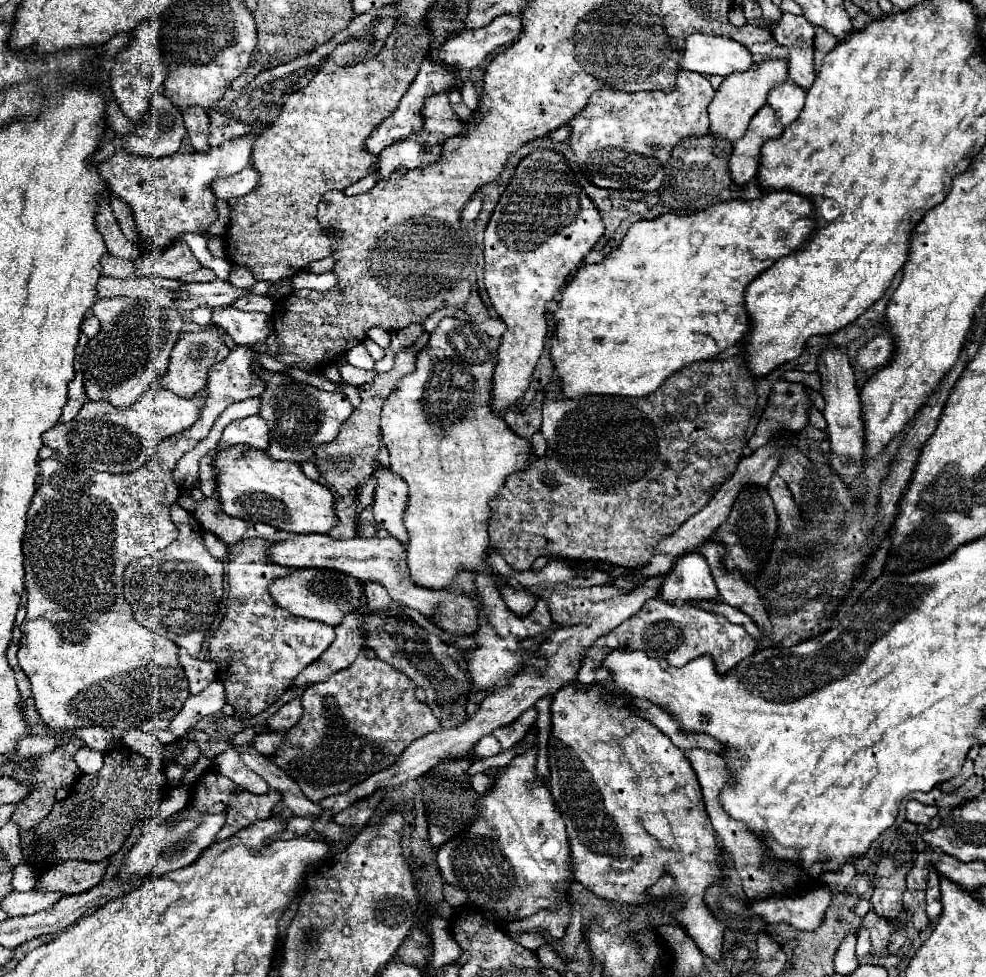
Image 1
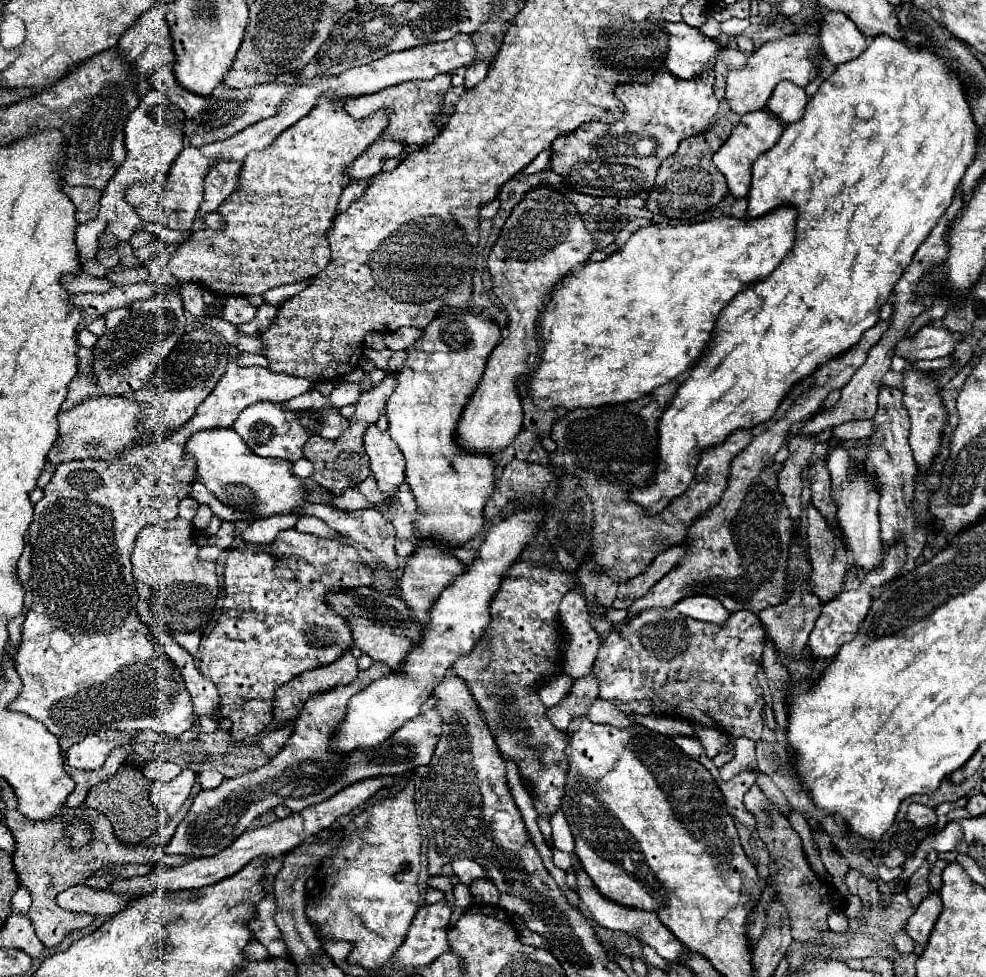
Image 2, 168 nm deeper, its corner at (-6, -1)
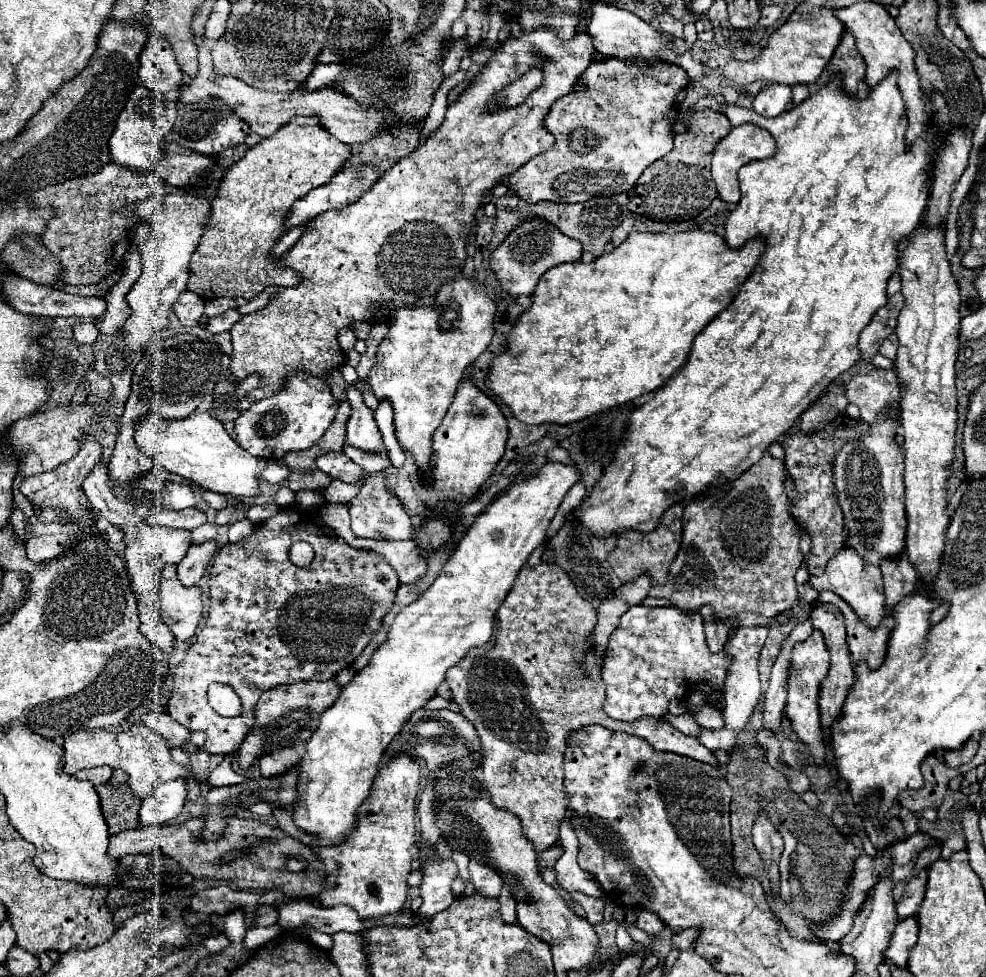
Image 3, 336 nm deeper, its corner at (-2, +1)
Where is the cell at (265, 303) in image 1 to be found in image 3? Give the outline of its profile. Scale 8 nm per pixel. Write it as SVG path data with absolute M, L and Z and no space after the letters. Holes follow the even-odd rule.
M228 310L228 312L224 312L224 314L220 314L220 316L214 316L214 318L208 318L208 322L206 322L206 330L210 332L210 334L220 334L220 332L228 332L238 320L240 320L242 316L240 316L240 312L238 310Z

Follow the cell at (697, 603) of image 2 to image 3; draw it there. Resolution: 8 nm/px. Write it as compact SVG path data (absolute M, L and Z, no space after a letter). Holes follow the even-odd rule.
M704 606L700 608L700 614L704 618L704 630L706 630L706 644L710 652L720 652L728 640L728 628L724 624L718 624L716 618L712 616L712 608Z

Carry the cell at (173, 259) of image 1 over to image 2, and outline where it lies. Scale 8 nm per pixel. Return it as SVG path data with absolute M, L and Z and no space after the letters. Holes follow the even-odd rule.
M318 98L316 106L294 126L284 130L268 148L246 156L238 192L232 194L232 198L226 198L218 210L226 220L226 228L222 232L214 232L210 228L194 232L190 242L176 248L172 274L178 280L196 280L220 296L262 295L276 286L302 282L308 276L320 274L330 262L326 230L336 216L338 200L344 190L344 174L348 174L346 170L356 156L362 154L370 142L380 138L384 126L388 126L388 118L384 118L384 114L356 120L344 114L344 98Z

